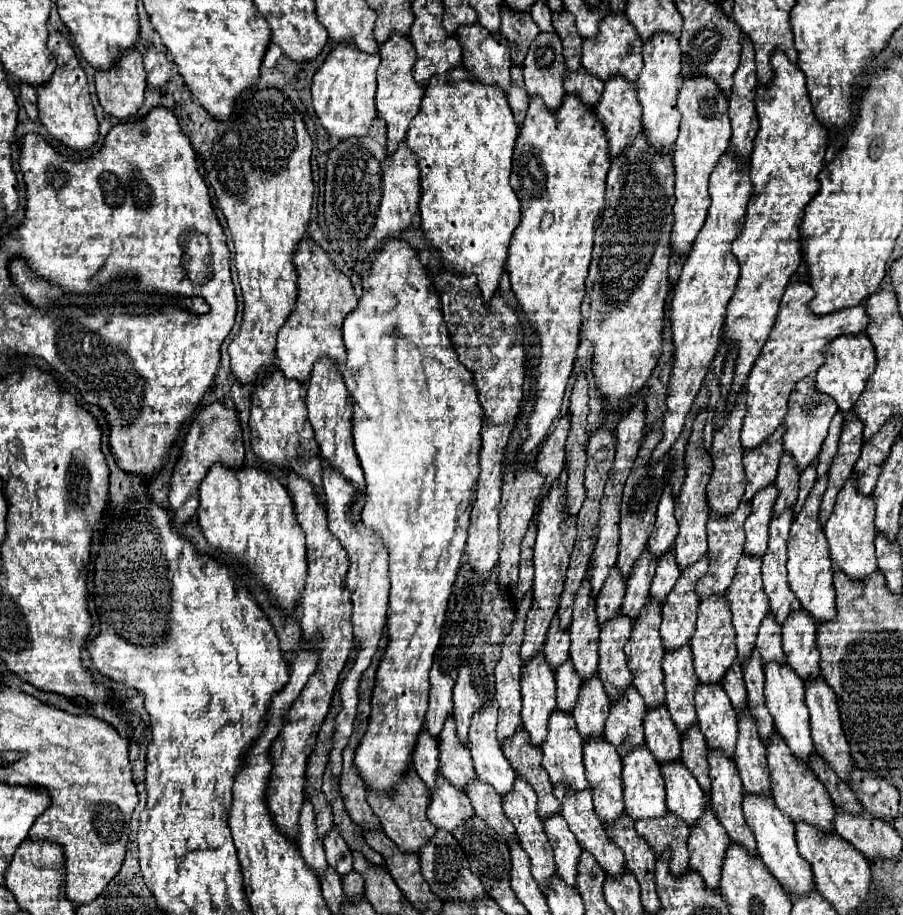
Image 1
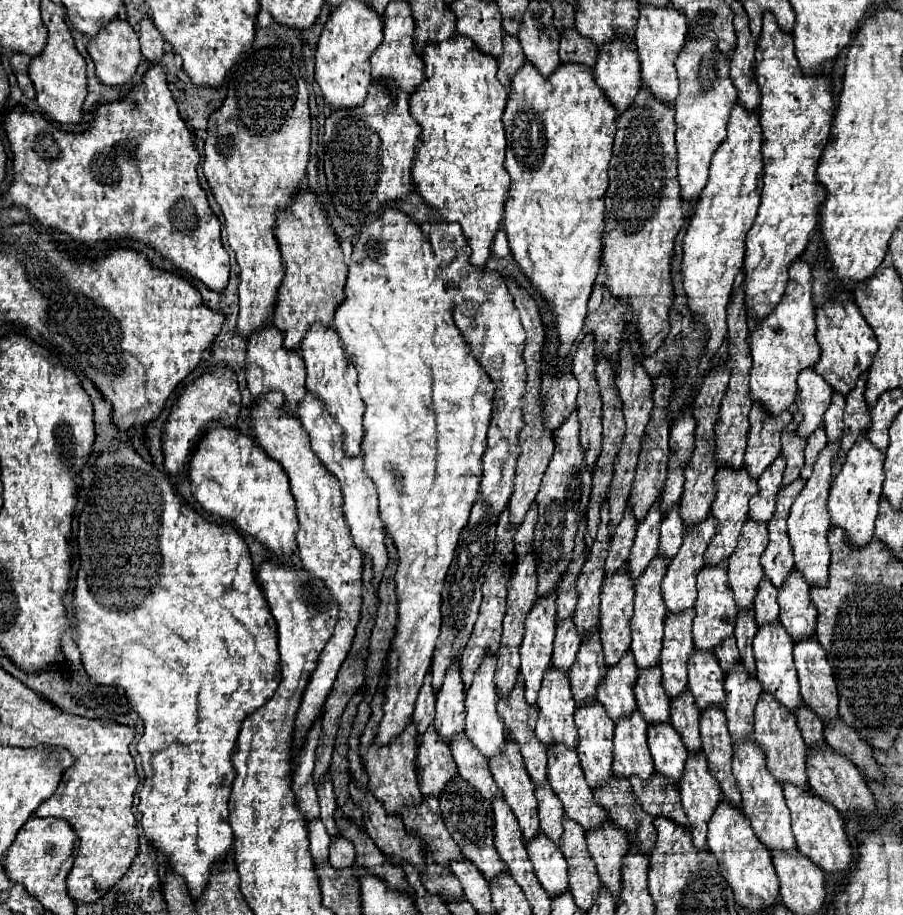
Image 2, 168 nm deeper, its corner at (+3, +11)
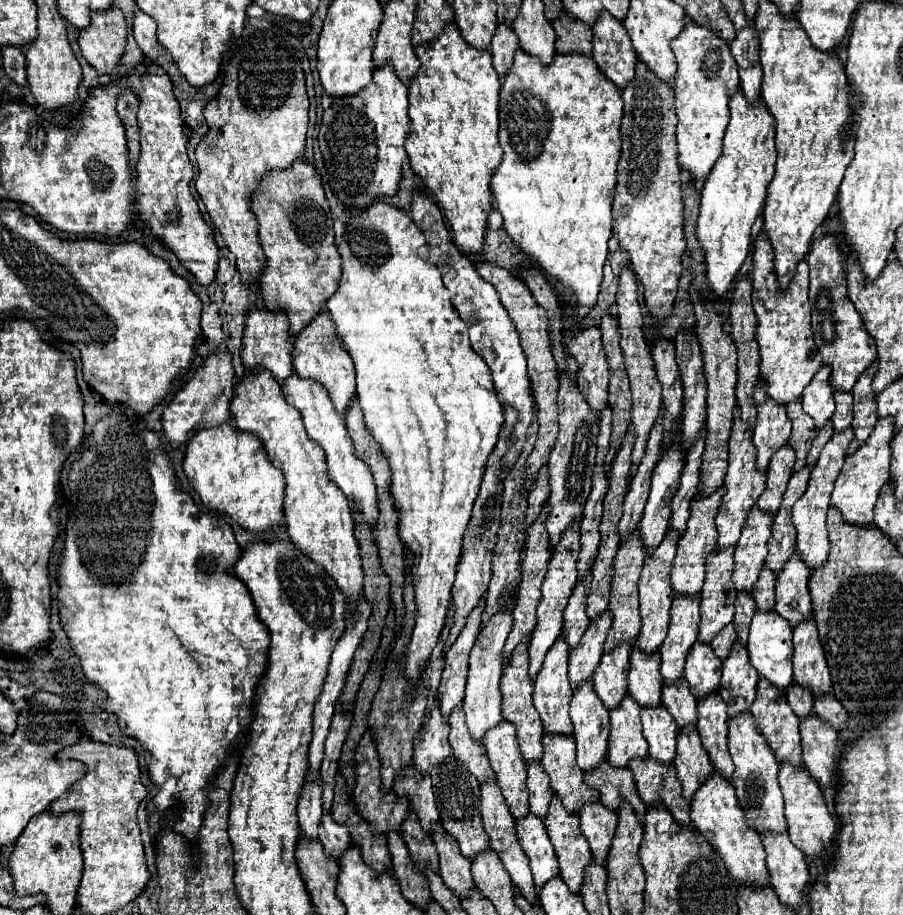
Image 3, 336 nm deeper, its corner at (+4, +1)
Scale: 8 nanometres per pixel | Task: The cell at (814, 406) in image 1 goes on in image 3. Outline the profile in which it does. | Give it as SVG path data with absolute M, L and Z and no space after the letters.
M821 367L801 395L803 411L815 419L815 431L825 427L835 411L833 389L829 387L829 367Z

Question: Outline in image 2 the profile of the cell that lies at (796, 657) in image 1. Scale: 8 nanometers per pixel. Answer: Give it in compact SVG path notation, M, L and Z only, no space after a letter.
M794 569L790 577L778 589L780 623L786 627L794 641L814 635L816 629L816 607L810 601L810 585L802 581L802 573Z

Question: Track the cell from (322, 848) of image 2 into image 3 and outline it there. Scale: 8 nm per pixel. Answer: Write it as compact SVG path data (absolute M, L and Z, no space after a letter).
M305 779L303 793L299 799L299 825L307 839L317 839L321 817L321 779L317 779L317 787L309 787L309 781Z

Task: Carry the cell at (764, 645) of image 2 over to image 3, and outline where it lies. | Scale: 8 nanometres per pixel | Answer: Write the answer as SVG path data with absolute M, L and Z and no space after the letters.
M757 611L757 615L753 617L751 631L749 631L749 643L747 643L749 659L751 659L751 665L755 667L755 671L759 673L761 679L767 679L779 691L787 693L787 689L793 683L793 669L791 669L793 629L789 627L789 623L785 623L785 619L781 619L781 615L777 615L775 611L769 611L769 613L771 615L765 615L763 611Z

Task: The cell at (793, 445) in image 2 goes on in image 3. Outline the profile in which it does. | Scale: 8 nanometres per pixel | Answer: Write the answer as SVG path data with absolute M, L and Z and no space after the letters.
M801 401L789 403L787 405L787 415L793 421L793 433L789 437L789 447L797 453L793 471L799 471L801 467L805 467L805 457L809 453L811 441L815 439L815 423L807 413L803 413Z

